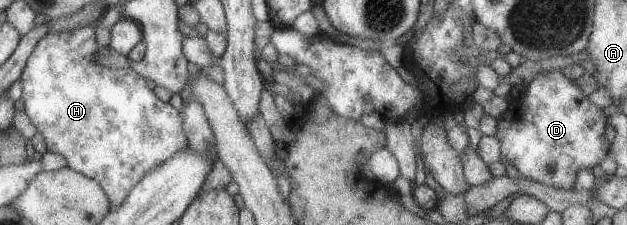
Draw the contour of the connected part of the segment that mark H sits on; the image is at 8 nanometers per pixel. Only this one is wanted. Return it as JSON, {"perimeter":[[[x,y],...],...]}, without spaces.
{"perimeter":[[[89,25],[79,27],[79,29],[73,29],[63,33],[46,33],[39,38],[39,41],[33,46],[31,55],[25,62],[23,71],[20,73],[22,94],[20,95],[21,101],[23,101],[23,111],[28,117],[31,125],[33,125],[35,131],[41,135],[45,142],[47,152],[51,152],[57,155],[61,155],[65,161],[67,161],[67,167],[71,168],[81,175],[85,175],[89,179],[93,179],[101,191],[105,193],[109,200],[110,209],[119,207],[127,193],[133,189],[135,183],[139,183],[139,179],[143,175],[147,175],[151,169],[159,167],[161,163],[165,163],[167,159],[171,159],[175,153],[179,153],[183,147],[187,147],[187,139],[185,131],[183,131],[183,121],[181,119],[180,110],[173,108],[168,102],[162,102],[159,100],[153,91],[145,83],[145,79],[130,69],[115,69],[109,67],[103,67],[95,61],[95,53],[99,51],[99,45],[95,41],[95,30]]]}

